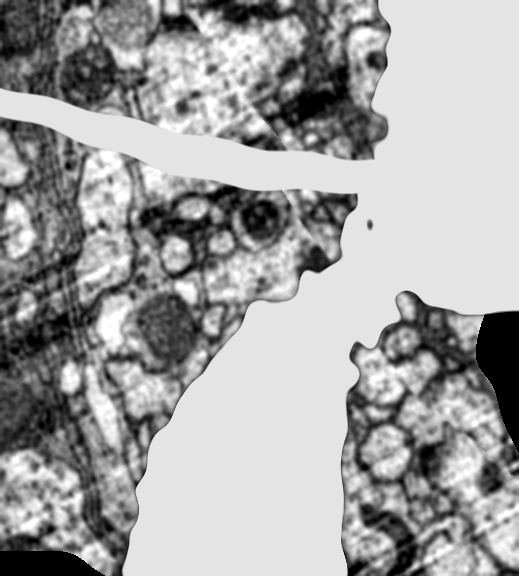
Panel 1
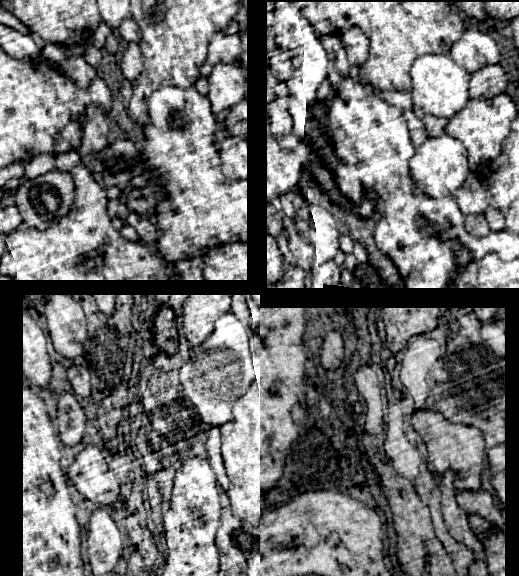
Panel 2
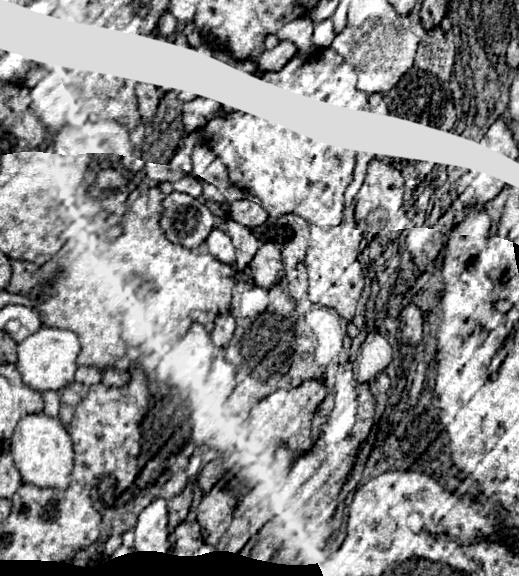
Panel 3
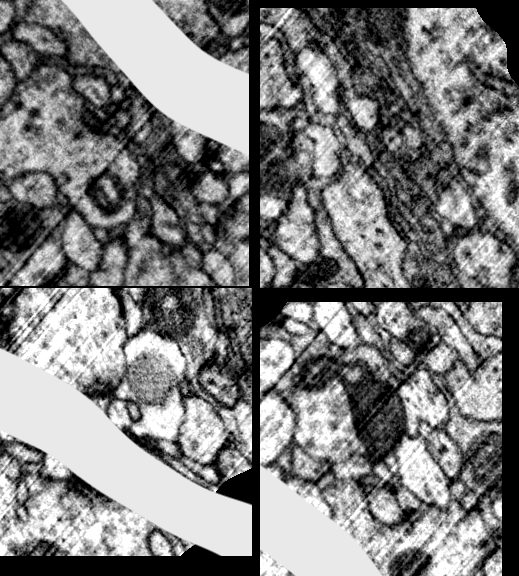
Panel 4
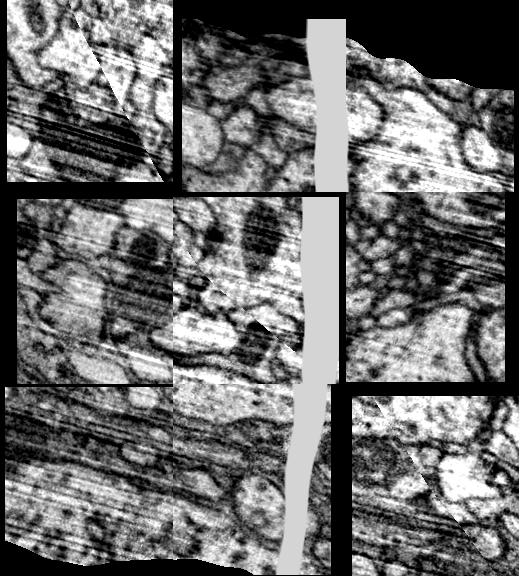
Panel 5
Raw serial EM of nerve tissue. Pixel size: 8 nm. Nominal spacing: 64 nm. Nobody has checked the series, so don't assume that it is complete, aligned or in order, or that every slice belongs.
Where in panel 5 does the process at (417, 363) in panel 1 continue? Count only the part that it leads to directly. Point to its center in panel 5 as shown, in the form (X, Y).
(150, 59)

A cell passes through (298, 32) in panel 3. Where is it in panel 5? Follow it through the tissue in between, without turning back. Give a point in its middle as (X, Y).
(501, 410)

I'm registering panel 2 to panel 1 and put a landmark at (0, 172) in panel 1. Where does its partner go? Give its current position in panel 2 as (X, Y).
(92, 487)

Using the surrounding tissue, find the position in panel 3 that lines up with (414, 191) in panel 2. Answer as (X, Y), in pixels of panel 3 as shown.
(62, 475)

